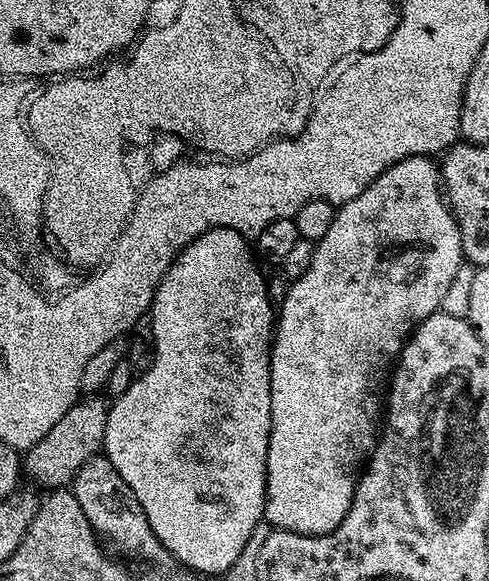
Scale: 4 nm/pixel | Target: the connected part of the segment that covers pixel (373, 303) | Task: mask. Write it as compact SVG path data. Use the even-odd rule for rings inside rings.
M412 156L406 160L401 160L395 166L383 170L383 174L379 174L379 178L375 178L371 182L371 186L367 186L367 190L363 190L363 194L359 194L355 198L351 198L345 204L340 205L340 207L337 208L337 213L331 222L330 228L327 229L327 234L323 234L323 238L316 241L313 257L311 258L311 266L307 266L307 274L303 274L298 280L292 281L292 283L288 285L289 289L286 290L285 297L282 298L281 304L279 300L279 311L275 316L275 331L269 354L269 369L271 370L271 434L269 435L269 449L267 450L267 486L265 487L264 514L264 519L268 521L274 529L282 532L303 534L304 536L322 536L331 530L335 530L339 526L339 522L343 522L343 518L347 518L347 510L351 506L353 495L357 489L358 479L363 471L363 462L368 461L369 457L373 454L374 448L377 447L379 425L383 420L383 397L387 392L387 381L390 379L391 369L394 367L395 361L400 357L401 350L405 347L405 341L412 336L414 328L416 328L422 320L427 319L432 312L440 309L441 303L443 302L443 294L447 294L447 289L451 287L451 282L455 279L455 274L459 274L459 270L463 266L461 227L457 224L457 219L453 217L453 212L449 209L448 203L443 195L443 185L438 165L433 163L434 161L427 156Z

